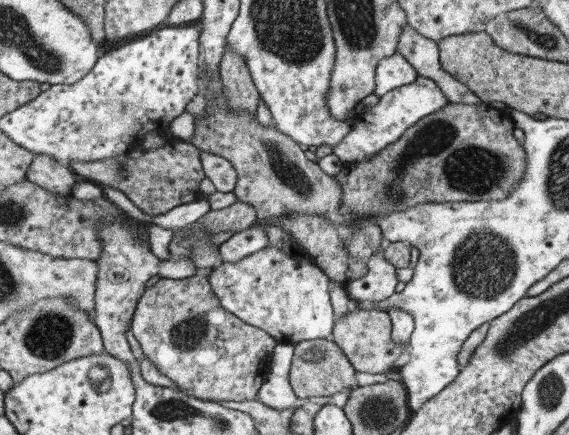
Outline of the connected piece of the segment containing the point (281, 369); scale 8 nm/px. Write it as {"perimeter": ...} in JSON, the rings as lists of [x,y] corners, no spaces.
{"perimeter":[[[275,344],[268,374],[257,390],[256,399],[263,405],[281,411],[299,404],[288,382],[293,344]]]}

